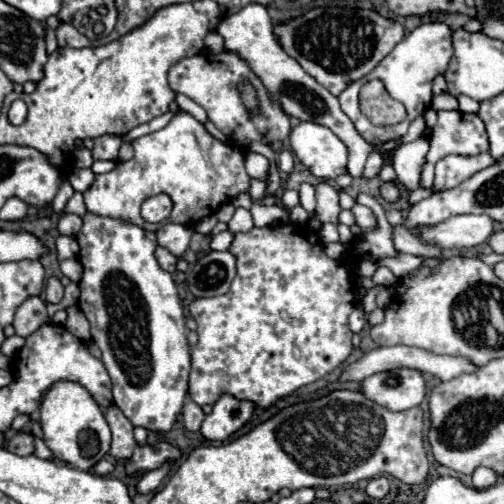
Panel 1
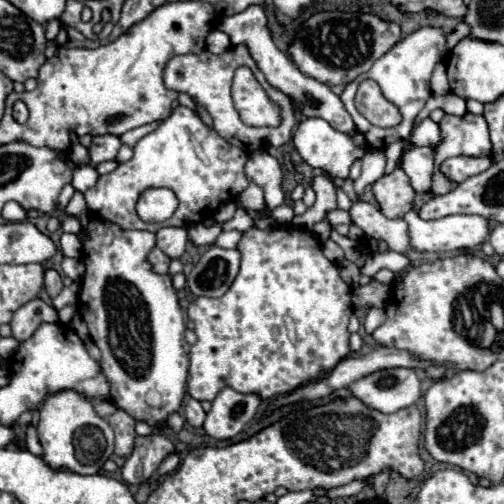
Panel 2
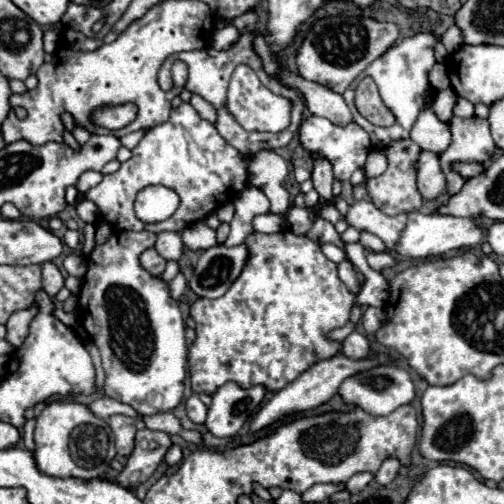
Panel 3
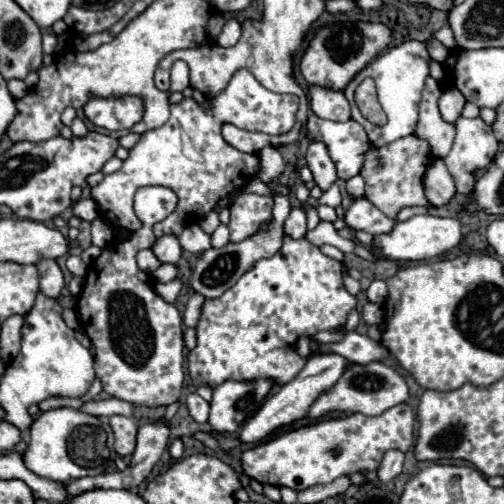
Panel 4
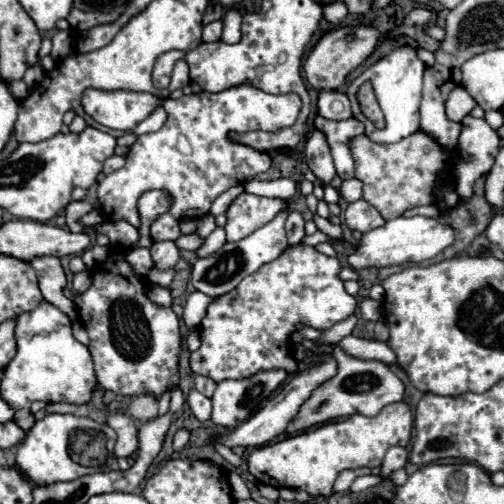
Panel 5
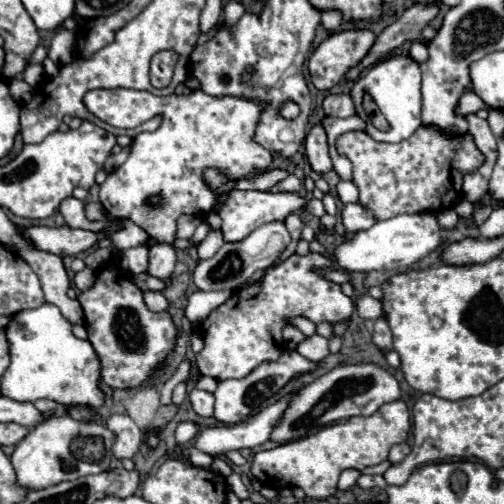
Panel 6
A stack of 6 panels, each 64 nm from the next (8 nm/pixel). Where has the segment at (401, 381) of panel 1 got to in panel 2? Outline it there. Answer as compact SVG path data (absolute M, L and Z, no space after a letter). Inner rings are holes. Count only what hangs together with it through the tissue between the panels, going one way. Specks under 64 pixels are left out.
M388 368L384 372L372 372L348 388L354 398L384 414L412 406L420 398L420 382L412 368Z

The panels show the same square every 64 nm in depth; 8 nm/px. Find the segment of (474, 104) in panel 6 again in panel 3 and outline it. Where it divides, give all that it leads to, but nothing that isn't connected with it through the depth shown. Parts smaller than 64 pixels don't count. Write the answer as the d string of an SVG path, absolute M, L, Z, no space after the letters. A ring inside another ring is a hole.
M452 88L440 90L440 92L436 94L436 100L434 100L434 114L436 114L442 122L452 120L456 100L458 100L458 94L456 94Z

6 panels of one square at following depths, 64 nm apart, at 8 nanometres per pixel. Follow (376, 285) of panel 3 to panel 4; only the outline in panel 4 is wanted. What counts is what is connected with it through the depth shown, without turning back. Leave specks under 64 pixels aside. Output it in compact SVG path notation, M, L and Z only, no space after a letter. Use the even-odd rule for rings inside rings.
M374 280L374 282L370 284L368 292L366 292L368 300L370 300L370 302L376 302L376 304L384 304L386 294L388 294L388 290L386 290L386 284L384 284L382 280Z

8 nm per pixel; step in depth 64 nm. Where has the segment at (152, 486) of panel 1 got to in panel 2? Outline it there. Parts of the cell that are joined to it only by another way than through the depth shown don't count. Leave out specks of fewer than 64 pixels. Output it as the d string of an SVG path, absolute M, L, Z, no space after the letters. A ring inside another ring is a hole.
M172 452L172 454L168 454L166 458L164 458L164 462L160 464L160 468L158 468L158 472L152 476L152 480L156 480L158 476L162 476L162 474L170 474L176 466L178 466L178 462L180 462L180 456L178 456L178 452Z

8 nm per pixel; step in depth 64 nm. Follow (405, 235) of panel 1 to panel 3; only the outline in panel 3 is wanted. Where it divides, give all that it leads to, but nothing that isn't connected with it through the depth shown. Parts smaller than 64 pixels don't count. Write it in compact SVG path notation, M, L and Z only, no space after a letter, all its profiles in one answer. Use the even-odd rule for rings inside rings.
M360 200L354 202L344 218L350 226L354 226L356 230L366 230L376 234L378 238L384 240L384 244L388 250L394 250L394 244L398 242L400 230L404 228L408 214L402 212L398 216L386 216L384 212L380 212L372 202L368 200Z

